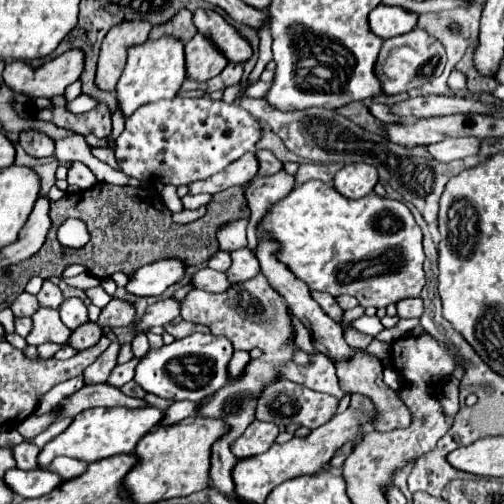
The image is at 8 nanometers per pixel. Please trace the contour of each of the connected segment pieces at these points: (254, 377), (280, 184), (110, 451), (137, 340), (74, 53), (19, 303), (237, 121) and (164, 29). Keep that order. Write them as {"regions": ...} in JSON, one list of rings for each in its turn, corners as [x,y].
{"regions":[[[[259,274],[247,282],[233,284],[223,294],[191,290],[181,300],[181,318],[187,322],[193,322],[193,324],[205,324],[211,330],[211,334],[215,334],[215,336],[227,336],[233,342],[235,350],[243,350],[243,348],[245,350],[247,348],[263,350],[261,358],[251,360],[245,366],[245,370],[243,370],[245,374],[241,374],[239,378],[225,384],[213,396],[207,396],[197,408],[197,416],[217,418],[229,426],[229,432],[223,434],[211,448],[209,478],[221,494],[225,494],[227,498],[237,498],[233,492],[233,480],[231,480],[231,468],[235,466],[237,458],[229,450],[229,444],[235,438],[239,438],[245,432],[245,428],[255,420],[255,408],[257,408],[257,400],[259,400],[261,392],[267,386],[279,382],[283,378],[281,366],[285,362],[293,360],[297,346],[295,346],[295,342],[291,342],[291,338],[295,334],[293,324],[291,324],[291,314],[289,314],[289,308],[285,306],[285,300],[269,286],[267,278],[263,274]]],[[[279,170],[273,176],[255,176],[255,180],[251,180],[251,186],[245,192],[249,210],[251,210],[251,218],[247,226],[248,248],[255,252],[257,249],[257,226],[263,220],[263,216],[269,212],[269,208],[277,202],[283,200],[291,190],[295,188],[295,178],[291,174],[287,174],[285,170]]],[[[89,408],[79,412],[71,426],[61,432],[57,438],[53,438],[39,454],[37,464],[39,466],[49,466],[53,458],[57,456],[69,456],[85,462],[97,462],[115,454],[131,454],[135,444],[151,432],[159,420],[163,418],[163,412],[159,408],[141,408],[141,410],[131,410],[131,408]]],[[[137,334],[131,342],[131,350],[135,356],[145,356],[149,352],[149,342],[147,342],[147,334]]],[[[67,50],[65,54],[41,64],[37,70],[23,60],[7,62],[3,78],[11,88],[15,88],[15,92],[23,92],[33,98],[53,98],[79,80],[83,68],[85,54],[81,50]]],[[[23,292],[15,298],[15,302],[9,306],[15,316],[33,316],[39,310],[39,302],[35,296]]],[[[173,98],[173,100],[159,100],[147,106],[137,108],[127,120],[125,130],[115,142],[115,158],[119,168],[141,182],[161,182],[161,184],[191,184],[197,180],[205,180],[225,166],[235,162],[247,152],[255,152],[255,144],[261,138],[261,122],[251,116],[245,108],[237,104],[227,104],[223,100],[205,98]]],[[[181,8],[169,22],[159,24],[159,26],[153,26],[149,38],[159,38],[163,34],[173,34],[179,40],[189,42],[197,34],[197,28],[193,26],[193,14],[187,8]]]]}

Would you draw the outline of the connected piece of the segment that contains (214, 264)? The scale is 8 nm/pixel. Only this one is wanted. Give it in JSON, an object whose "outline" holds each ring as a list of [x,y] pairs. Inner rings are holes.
{"outline":[[[217,252],[215,256],[211,256],[211,260],[209,260],[209,268],[213,268],[213,270],[221,270],[221,272],[227,272],[229,270],[229,266],[231,266],[231,254],[229,252]]]}

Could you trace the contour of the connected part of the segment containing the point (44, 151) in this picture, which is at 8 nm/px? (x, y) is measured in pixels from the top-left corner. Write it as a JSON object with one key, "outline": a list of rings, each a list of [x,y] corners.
{"outline":[[[23,132],[19,134],[19,144],[29,156],[35,158],[43,158],[43,156],[47,158],[55,154],[55,142],[43,132]]]}

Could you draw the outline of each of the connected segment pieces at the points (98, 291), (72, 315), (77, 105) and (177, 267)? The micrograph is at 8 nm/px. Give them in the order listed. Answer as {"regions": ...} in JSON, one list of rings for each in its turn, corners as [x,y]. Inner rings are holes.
{"regions":[[[[97,286],[97,288],[89,288],[89,290],[85,290],[85,294],[91,298],[91,302],[95,304],[95,306],[99,306],[99,308],[105,308],[105,304],[111,300],[111,296],[101,288],[101,286]]],[[[71,296],[67,298],[61,306],[59,306],[59,312],[61,312],[61,320],[67,324],[67,328],[75,330],[77,326],[81,326],[83,322],[87,322],[87,306],[81,298],[77,296]]],[[[85,94],[79,95],[72,101],[67,102],[67,109],[74,114],[85,113],[98,105],[97,101]]],[[[179,258],[151,262],[131,276],[127,290],[137,296],[161,296],[171,284],[183,280],[185,268],[187,264]]]]}

